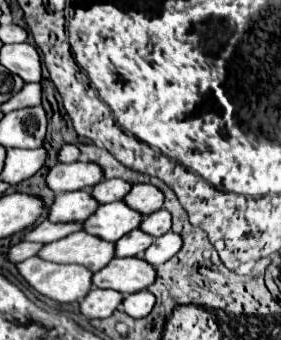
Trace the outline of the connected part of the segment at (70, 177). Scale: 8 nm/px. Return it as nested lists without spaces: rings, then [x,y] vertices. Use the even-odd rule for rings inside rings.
[[[72,162],[72,164],[54,164],[46,174],[46,184],[52,192],[70,192],[70,190],[90,190],[102,180],[102,170],[92,162]]]

